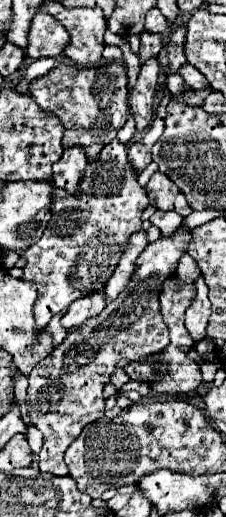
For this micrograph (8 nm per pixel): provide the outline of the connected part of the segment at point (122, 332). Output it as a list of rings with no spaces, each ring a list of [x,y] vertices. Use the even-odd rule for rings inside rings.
[[[181,225],[173,235],[159,237],[155,243],[149,243],[143,255],[139,255],[139,263],[135,263],[137,269],[131,283],[119,293],[115,303],[109,303],[97,317],[91,317],[83,327],[79,327],[79,331],[69,331],[63,343],[29,373],[27,411],[31,425],[43,433],[43,449],[39,453],[41,471],[51,475],[69,473],[63,455],[87,423],[103,417],[103,387],[117,369],[117,361],[135,361],[167,349],[169,329],[159,309],[159,295],[167,275],[175,273],[179,259],[187,253],[191,235],[193,233]]]

